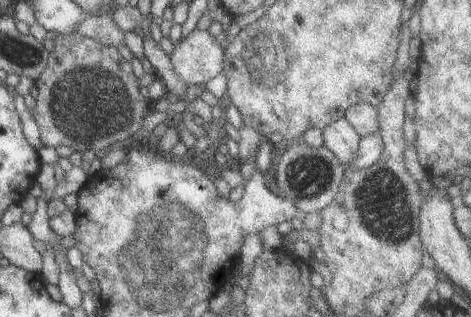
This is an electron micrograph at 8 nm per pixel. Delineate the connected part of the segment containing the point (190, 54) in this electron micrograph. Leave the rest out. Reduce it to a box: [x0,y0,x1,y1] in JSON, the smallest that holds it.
[168,29,223,87]

